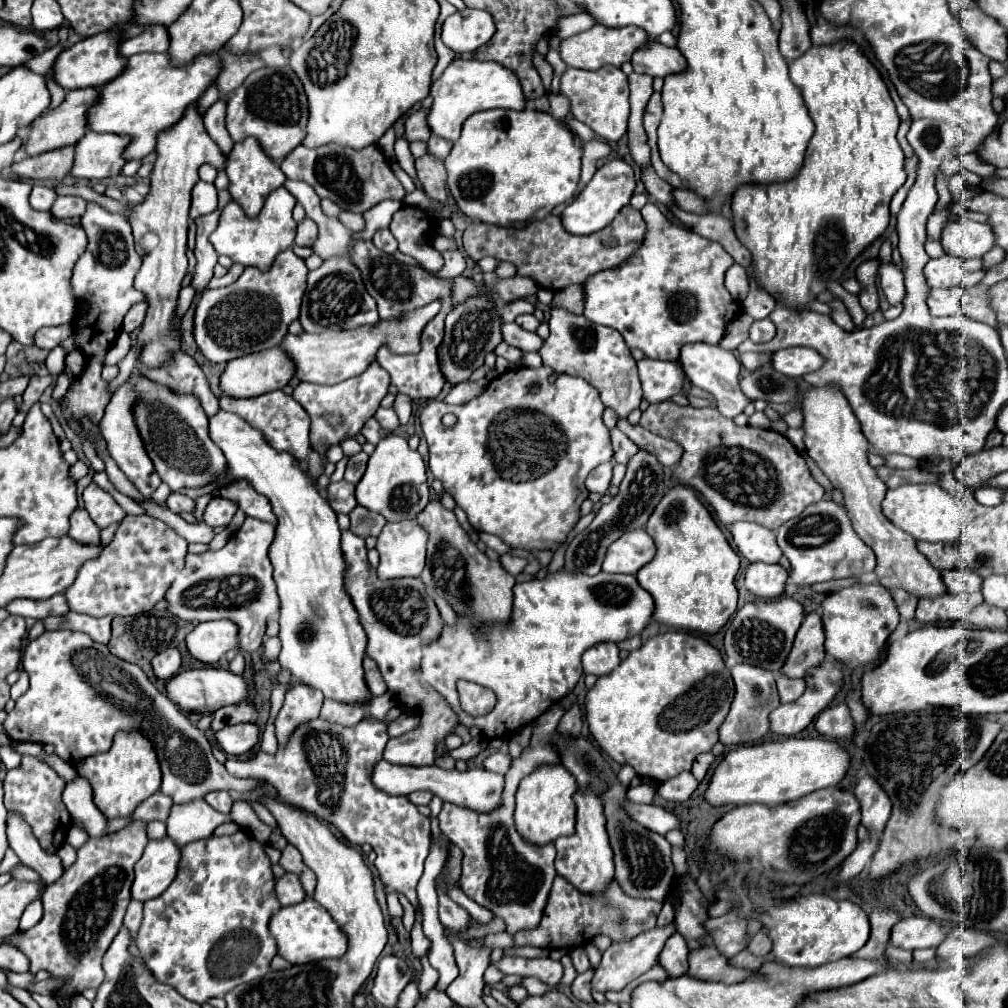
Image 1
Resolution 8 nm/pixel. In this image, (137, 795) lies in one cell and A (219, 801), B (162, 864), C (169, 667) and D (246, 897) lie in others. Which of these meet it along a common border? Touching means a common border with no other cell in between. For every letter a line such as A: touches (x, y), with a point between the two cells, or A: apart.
A: apart
B: apart
C: apart
D: apart

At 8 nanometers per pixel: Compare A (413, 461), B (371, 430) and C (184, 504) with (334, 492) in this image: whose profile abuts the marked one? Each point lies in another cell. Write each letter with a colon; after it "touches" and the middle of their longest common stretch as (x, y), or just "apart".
A: touches (355, 495)
B: apart
C: apart

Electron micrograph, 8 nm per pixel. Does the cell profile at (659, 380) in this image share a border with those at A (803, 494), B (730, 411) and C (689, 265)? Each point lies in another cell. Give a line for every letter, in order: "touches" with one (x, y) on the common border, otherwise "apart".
A: touches (659, 401)
B: touches (683, 371)
C: touches (660, 359)

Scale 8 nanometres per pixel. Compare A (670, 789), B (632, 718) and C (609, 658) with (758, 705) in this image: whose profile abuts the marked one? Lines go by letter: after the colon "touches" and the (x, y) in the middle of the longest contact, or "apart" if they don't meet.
A: apart
B: touches (730, 704)
C: apart

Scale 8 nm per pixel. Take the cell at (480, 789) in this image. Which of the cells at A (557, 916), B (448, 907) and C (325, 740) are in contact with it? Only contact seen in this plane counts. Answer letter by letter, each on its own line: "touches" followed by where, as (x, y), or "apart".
A: apart
B: apart
C: touches (382, 789)

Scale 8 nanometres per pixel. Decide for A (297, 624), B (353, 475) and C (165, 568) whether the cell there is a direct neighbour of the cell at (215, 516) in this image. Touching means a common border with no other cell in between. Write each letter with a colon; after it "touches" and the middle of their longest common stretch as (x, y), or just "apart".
A: apart
B: apart
C: apart

